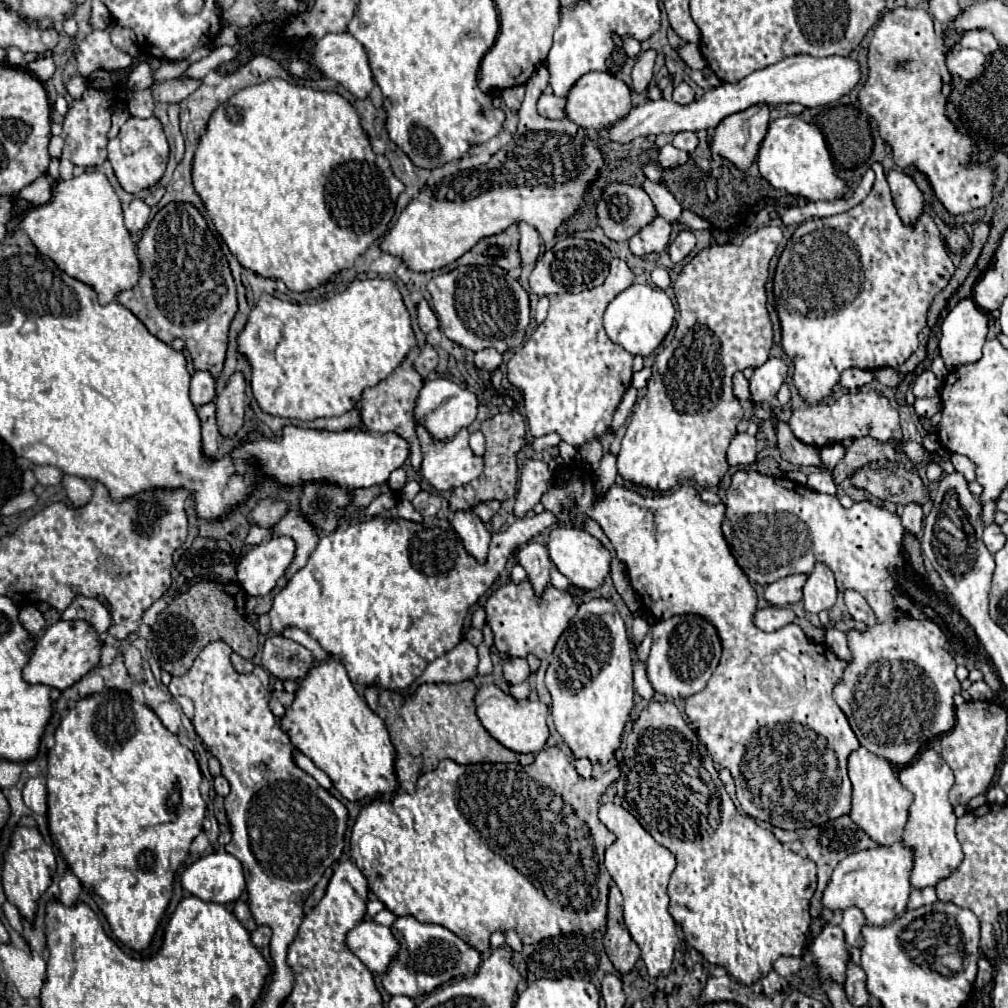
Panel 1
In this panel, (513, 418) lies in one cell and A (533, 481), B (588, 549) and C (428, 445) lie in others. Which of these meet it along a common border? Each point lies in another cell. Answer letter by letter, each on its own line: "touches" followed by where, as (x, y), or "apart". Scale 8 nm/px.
A: touches (517, 483)
B: apart
C: touches (470, 480)

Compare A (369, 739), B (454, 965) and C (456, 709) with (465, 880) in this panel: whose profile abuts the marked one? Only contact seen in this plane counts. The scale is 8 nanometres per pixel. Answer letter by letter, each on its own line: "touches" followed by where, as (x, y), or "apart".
A: touches (382, 796)
B: touches (441, 926)
C: touches (465, 764)

